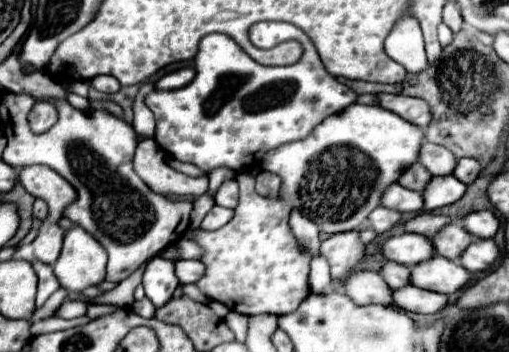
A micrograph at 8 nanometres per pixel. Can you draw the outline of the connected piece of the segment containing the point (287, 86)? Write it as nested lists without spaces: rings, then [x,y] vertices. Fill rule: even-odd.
[[[299,28],[297,41],[303,46],[301,60],[291,66],[275,68],[257,64],[227,36],[205,36],[193,60],[197,74],[191,84],[171,92],[153,90],[145,98],[147,108],[151,108],[157,120],[155,142],[175,160],[195,164],[207,172],[221,166],[229,170],[245,170],[251,168],[261,154],[303,140],[327,116],[339,114],[355,104],[357,94],[327,74],[311,40]],[[223,80],[237,86],[229,86],[233,90],[221,94],[227,92],[227,82],[225,88],[221,88]]]

